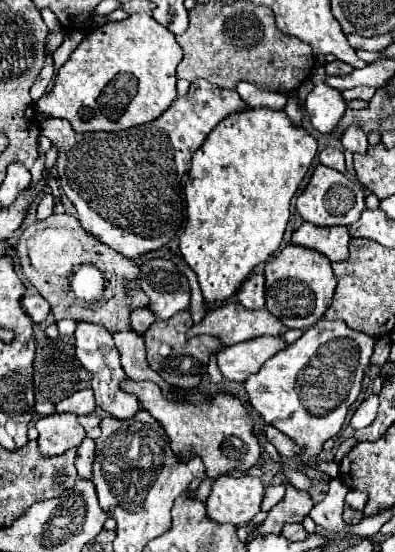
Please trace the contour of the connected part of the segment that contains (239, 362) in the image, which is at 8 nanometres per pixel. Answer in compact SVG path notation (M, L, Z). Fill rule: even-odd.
M264 335L256 337L246 343L236 343L232 347L226 347L218 353L218 367L226 379L232 381L246 381L252 373L258 373L260 367L286 349L288 343L276 335Z

